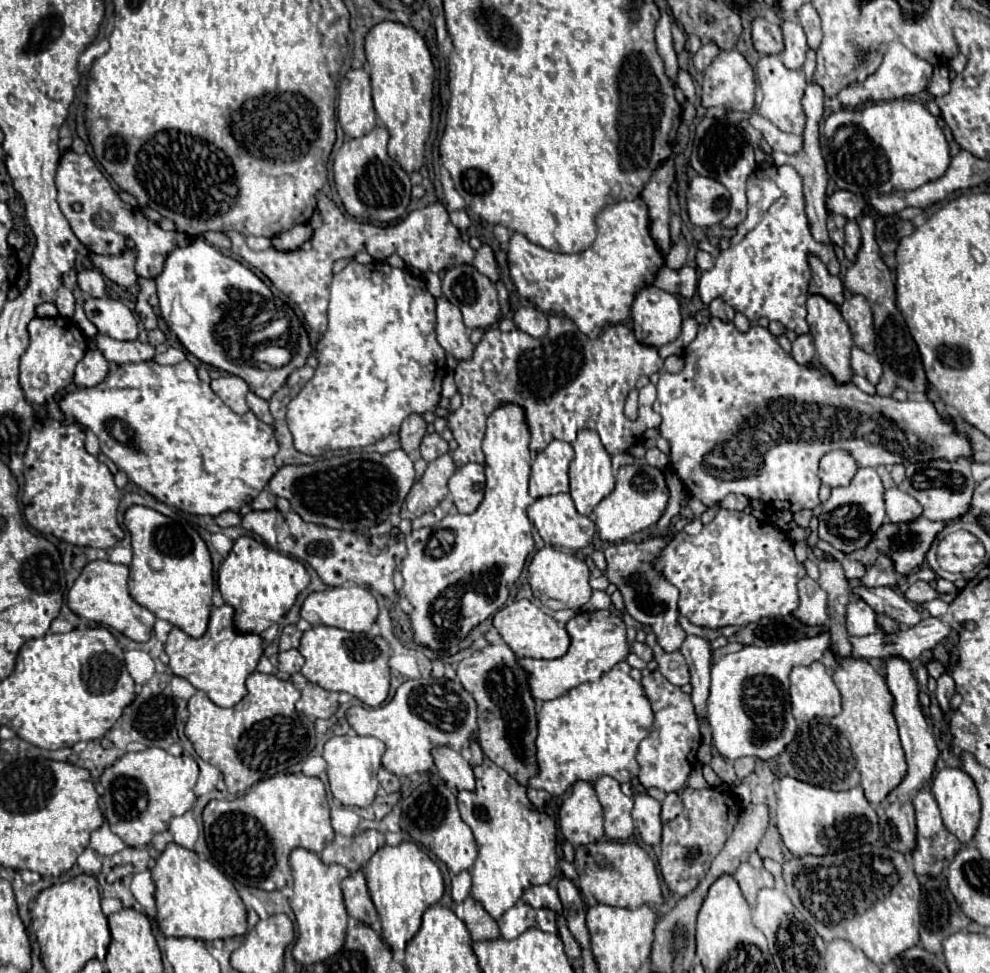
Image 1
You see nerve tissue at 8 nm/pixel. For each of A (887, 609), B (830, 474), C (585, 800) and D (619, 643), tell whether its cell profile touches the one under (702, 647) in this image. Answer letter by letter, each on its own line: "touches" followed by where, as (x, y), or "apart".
A: apart
B: apart
C: apart
D: apart

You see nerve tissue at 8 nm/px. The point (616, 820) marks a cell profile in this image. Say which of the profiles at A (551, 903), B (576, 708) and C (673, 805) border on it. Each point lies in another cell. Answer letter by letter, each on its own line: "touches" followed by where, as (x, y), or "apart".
A: apart
B: touches (608, 775)
C: apart

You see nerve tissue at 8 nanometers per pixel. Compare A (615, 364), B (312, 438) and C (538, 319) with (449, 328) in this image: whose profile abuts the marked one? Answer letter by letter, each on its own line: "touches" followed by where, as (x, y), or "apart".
A: touches (472, 356)
B: touches (435, 328)
C: apart

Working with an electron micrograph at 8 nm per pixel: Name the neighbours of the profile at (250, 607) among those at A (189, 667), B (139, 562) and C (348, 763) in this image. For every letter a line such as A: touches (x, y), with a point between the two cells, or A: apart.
A: touches (234, 623)
B: touches (215, 581)
C: apart

